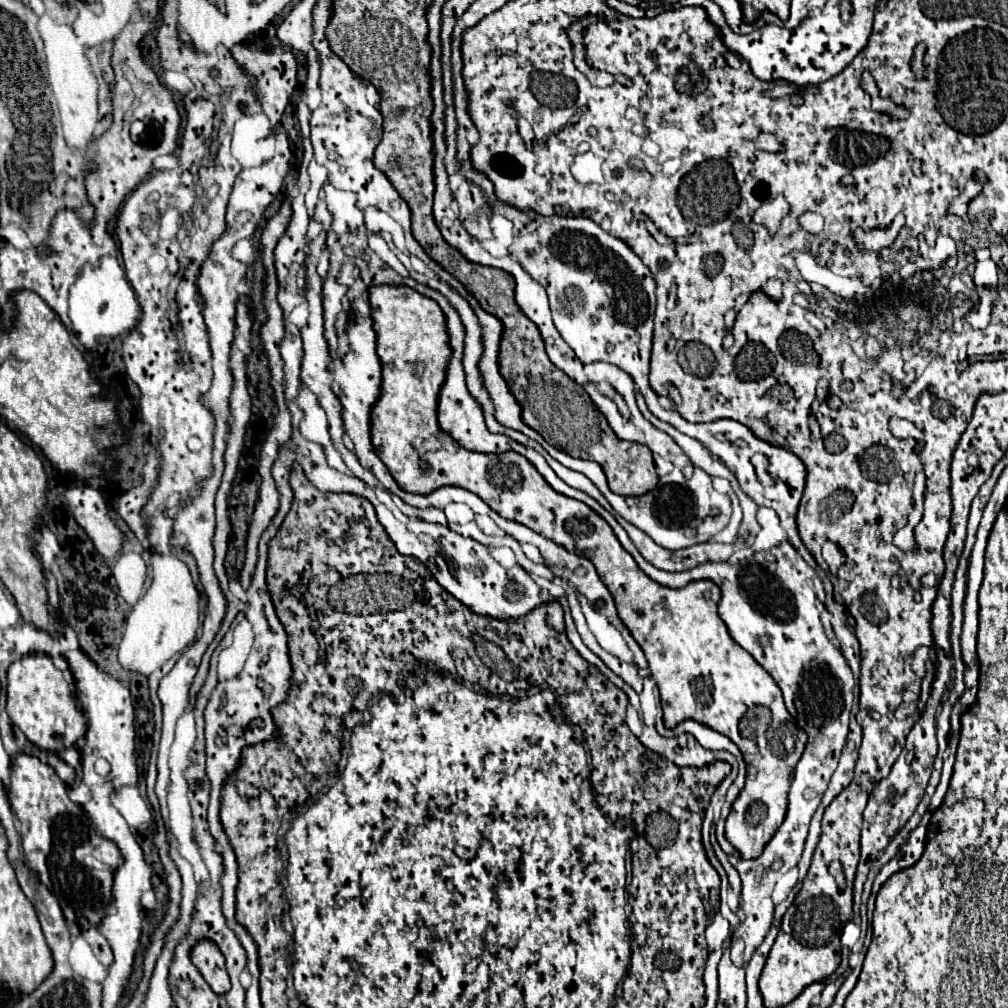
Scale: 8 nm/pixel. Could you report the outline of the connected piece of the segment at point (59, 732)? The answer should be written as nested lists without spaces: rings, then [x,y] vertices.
[[[23,655],[9,665],[7,713],[29,741],[53,753],[71,747],[79,737],[85,735],[87,729],[83,713],[75,707],[71,685],[63,679],[63,673],[55,669],[53,661],[47,655]]]

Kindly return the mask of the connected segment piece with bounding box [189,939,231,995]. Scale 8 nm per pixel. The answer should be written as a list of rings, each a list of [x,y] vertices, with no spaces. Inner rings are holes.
[[[201,939],[191,947],[191,961],[203,975],[203,979],[211,985],[215,993],[225,993],[231,989],[229,975],[225,971],[225,957],[217,949],[217,945],[211,939]]]

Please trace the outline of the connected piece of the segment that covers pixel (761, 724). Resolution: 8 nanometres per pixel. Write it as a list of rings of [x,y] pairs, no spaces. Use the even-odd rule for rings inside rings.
[[[371,285],[367,293],[371,301],[371,317],[375,321],[377,353],[383,365],[383,389],[379,391],[379,401],[375,401],[375,405],[371,407],[371,443],[377,457],[387,465],[397,485],[409,493],[427,495],[445,485],[463,487],[479,495],[501,517],[517,521],[533,529],[535,533],[565,547],[569,553],[577,551],[579,555],[587,557],[595,565],[601,581],[613,595],[619,619],[625,623],[625,627],[629,629],[629,633],[633,635],[633,639],[639,643],[639,647],[643,649],[647,657],[651,677],[657,683],[657,689],[661,695],[665,727],[667,729],[675,727],[677,723],[691,717],[727,735],[741,749],[743,759],[747,763],[747,781],[739,797],[731,805],[725,835],[729,843],[741,853],[743,859],[759,857],[763,847],[769,843],[769,839],[775,835],[775,831],[785,819],[789,785],[793,781],[795,765],[803,755],[807,733],[799,729],[795,719],[787,713],[781,689],[775,683],[775,679],[729,635],[727,625],[717,615],[717,603],[721,599],[719,587],[709,579],[691,581],[689,585],[681,589],[671,589],[671,587],[663,587],[655,583],[637,567],[635,559],[621,547],[621,543],[617,541],[615,533],[611,531],[611,527],[605,523],[603,517],[599,517],[585,503],[557,493],[523,455],[515,451],[505,451],[499,455],[485,455],[485,453],[473,453],[473,451],[463,449],[461,445],[455,445],[455,441],[447,433],[443,433],[437,423],[437,397],[445,381],[445,367],[451,355],[449,337],[445,331],[445,317],[439,305],[433,299],[423,297],[421,293],[409,289],[407,285],[397,285],[397,287]],[[429,439],[433,441],[437,439],[437,441],[425,447],[423,443]],[[443,447],[459,447],[459,449],[455,453],[449,453]]]

